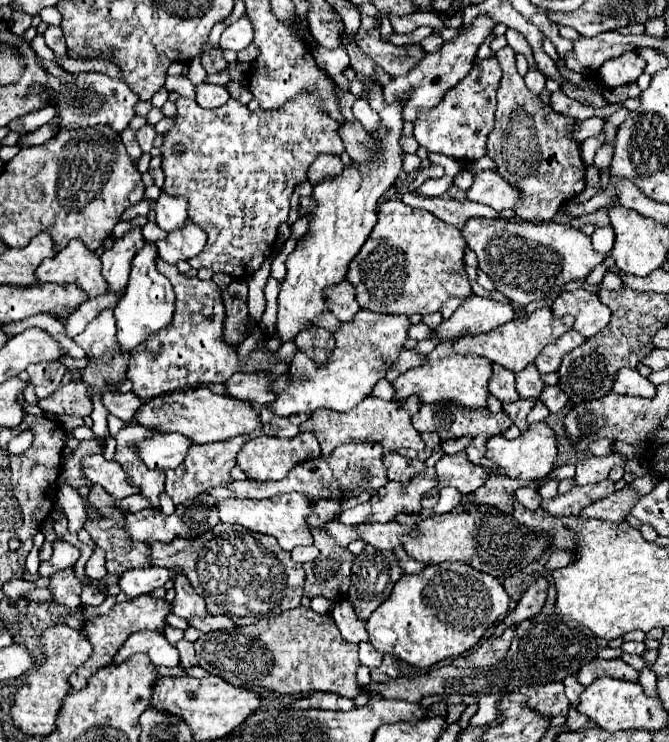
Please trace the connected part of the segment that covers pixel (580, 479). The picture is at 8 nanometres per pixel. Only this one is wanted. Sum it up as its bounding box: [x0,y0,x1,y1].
[574,453,628,485]

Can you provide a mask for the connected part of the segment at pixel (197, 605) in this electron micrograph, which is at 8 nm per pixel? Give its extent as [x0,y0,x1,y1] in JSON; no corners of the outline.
[172,573,206,617]

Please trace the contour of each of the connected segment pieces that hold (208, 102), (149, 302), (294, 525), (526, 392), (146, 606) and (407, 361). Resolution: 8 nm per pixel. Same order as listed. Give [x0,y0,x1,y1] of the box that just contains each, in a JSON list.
[[196,83,230,109],[114,241,174,351],[216,493,312,551],[516,363,544,397],[68,595,170,691],[386,349,426,383]]

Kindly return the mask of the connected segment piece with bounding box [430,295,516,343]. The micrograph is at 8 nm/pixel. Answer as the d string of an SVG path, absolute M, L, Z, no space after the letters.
M470 295L468 301L458 307L450 319L444 319L436 329L432 329L430 337L436 337L436 341L442 343L462 337L464 333L486 333L506 321L512 321L514 317L514 307Z

